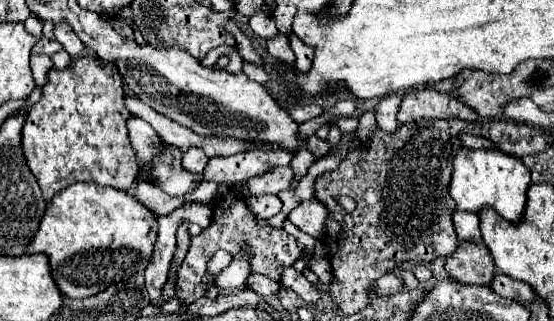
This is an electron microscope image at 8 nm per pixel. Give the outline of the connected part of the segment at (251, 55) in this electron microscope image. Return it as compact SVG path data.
M229 21L227 31L233 33L233 37L235 37L235 41L237 41L237 47L239 47L237 51L239 51L239 55L241 55L245 61L251 61L251 63L255 63L255 65L261 65L261 63L263 63L261 57L259 57L259 53L255 51L255 47L251 45L251 41L247 39L247 35L235 25L235 21Z

